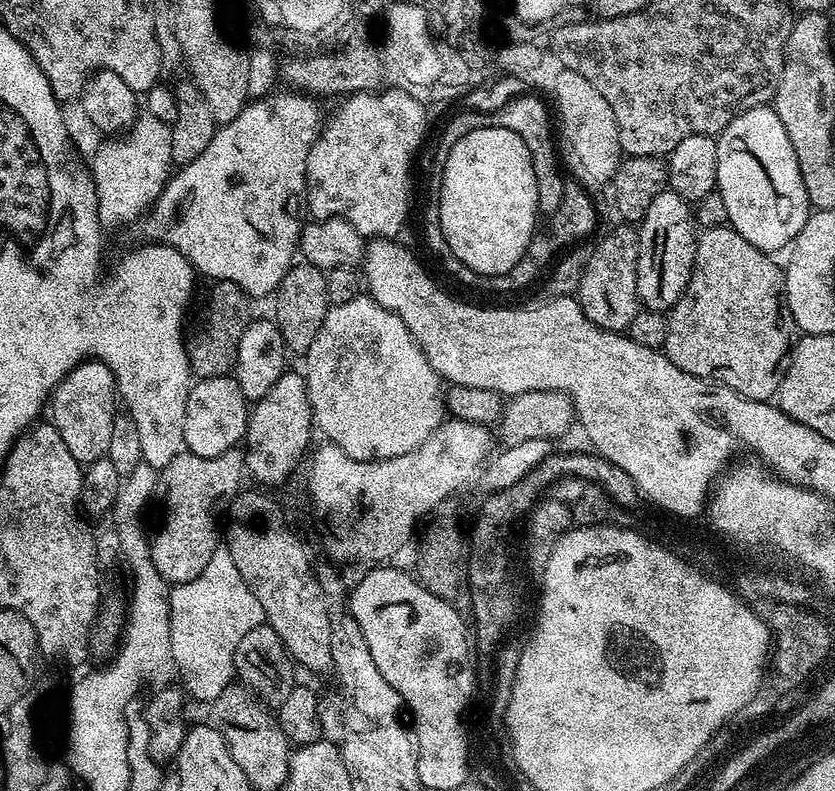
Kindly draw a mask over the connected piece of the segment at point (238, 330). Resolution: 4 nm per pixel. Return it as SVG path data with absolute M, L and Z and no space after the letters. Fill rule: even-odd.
M229 280L215 281L211 287L200 313L193 320L191 317L184 338L184 349L192 367L192 375L202 380L226 376L235 369L238 342L242 342L242 330L246 330L250 319L250 297L247 292L243 292L238 285Z

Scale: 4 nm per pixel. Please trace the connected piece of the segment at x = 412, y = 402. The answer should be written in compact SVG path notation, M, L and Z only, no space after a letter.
M366 294L329 307L317 337L304 353L304 359L304 377L317 431L356 461L385 460L409 453L417 449L445 419L441 377L430 366L396 312L386 310Z

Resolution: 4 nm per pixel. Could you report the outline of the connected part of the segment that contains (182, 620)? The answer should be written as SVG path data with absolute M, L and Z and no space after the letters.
M219 544L214 554L210 556L210 562L198 577L190 582L173 585L170 591L170 648L171 661L177 666L182 676L183 689L187 695L204 704L211 704L214 698L229 687L235 679L234 654L237 652L239 642L249 633L254 626L262 624L264 611L262 604L253 594L253 591L246 586L245 579L238 571L227 545Z

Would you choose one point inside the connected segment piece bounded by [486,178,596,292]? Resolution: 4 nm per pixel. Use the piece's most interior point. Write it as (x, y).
(576, 216)

